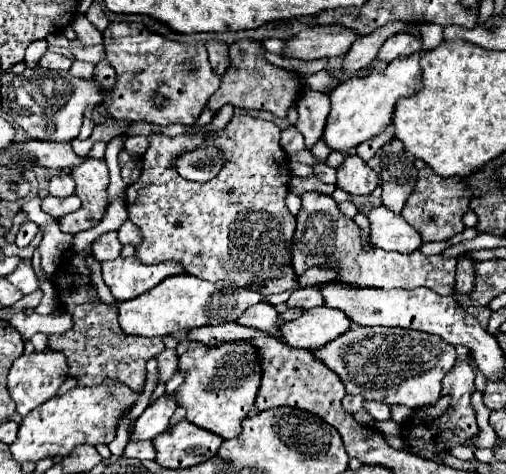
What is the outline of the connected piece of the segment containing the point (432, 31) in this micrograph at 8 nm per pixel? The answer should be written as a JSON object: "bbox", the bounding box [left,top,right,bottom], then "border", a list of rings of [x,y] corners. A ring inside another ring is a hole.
{"bbox":[420,23,444,51],"border":[[[423,23],[420,26],[420,34],[423,40],[422,50],[429,51],[443,41],[444,27],[433,23]]]}

